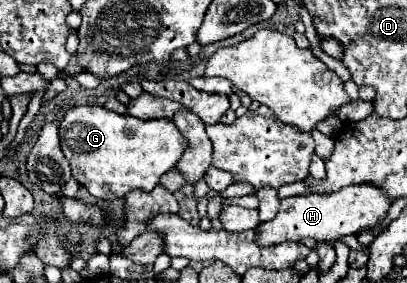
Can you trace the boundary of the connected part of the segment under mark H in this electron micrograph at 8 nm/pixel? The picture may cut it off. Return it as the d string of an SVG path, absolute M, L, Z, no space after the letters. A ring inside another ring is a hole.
M352 185L328 195L298 195L280 201L280 209L274 219L256 227L256 243L260 247L274 247L284 241L302 241L312 237L316 241L336 241L342 235L354 235L360 229L376 225L390 209L388 199L374 187Z

